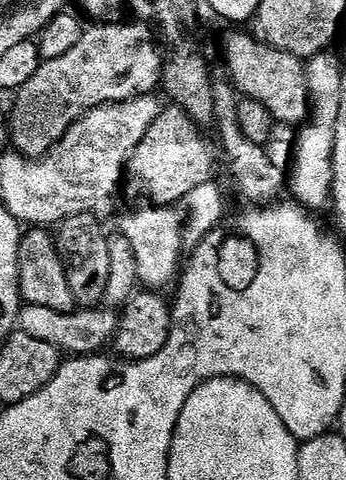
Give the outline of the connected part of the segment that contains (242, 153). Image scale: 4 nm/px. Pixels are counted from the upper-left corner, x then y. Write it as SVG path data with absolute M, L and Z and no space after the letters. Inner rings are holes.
M219 79L212 82L213 91L213 107L215 117L215 131L219 133L221 147L225 153L226 159L231 162L231 175L237 182L237 189L242 197L253 207L269 207L276 204L282 197L282 191L287 187L287 175L271 161L270 157L265 153L266 148L262 145L250 143L249 139L241 132L238 126L237 107L240 98L238 90L235 89L230 80Z

